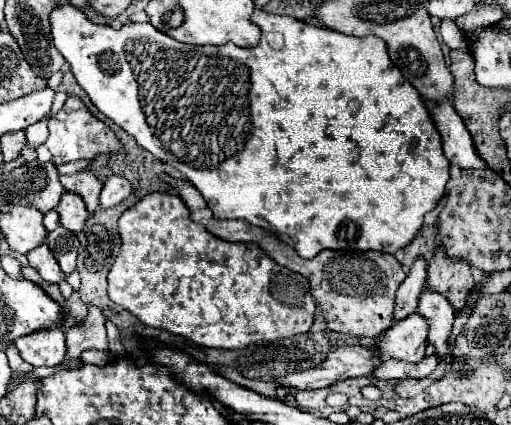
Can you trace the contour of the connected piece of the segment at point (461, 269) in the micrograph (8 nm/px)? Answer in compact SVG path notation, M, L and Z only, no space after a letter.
M437 251L427 265L425 287L449 299L455 313L459 313L465 307L467 293L475 287L475 279L467 263L449 263L449 259L445 259L441 251Z

